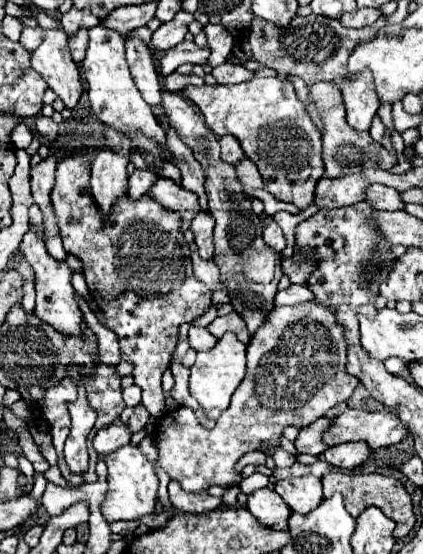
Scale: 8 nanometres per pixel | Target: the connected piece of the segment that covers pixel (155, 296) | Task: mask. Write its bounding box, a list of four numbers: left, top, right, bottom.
[52,153,212,417]

